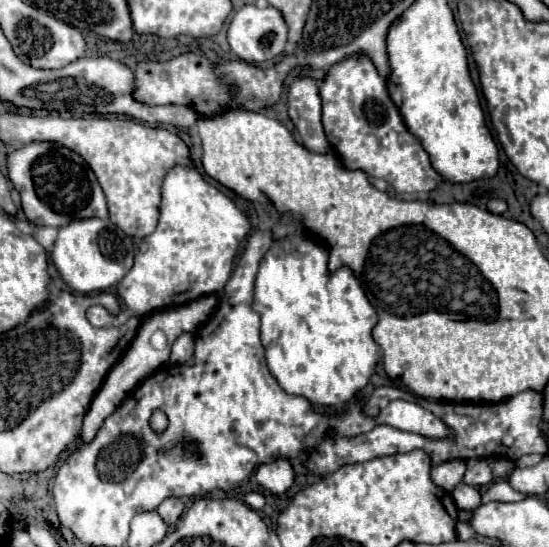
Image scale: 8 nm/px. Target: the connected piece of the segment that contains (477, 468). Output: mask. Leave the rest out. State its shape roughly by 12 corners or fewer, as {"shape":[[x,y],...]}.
{"shape":[[467,459],[463,481],[485,487],[493,481],[485,459]]}

